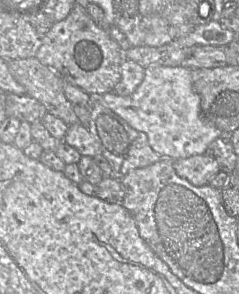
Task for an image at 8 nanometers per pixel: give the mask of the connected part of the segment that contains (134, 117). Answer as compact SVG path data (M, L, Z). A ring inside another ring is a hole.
M149 65L144 79L129 96L109 92L101 96L104 105L136 131L147 135L150 147L162 158L173 160L201 155L223 132L202 113L200 96L193 85L193 70L183 66Z

